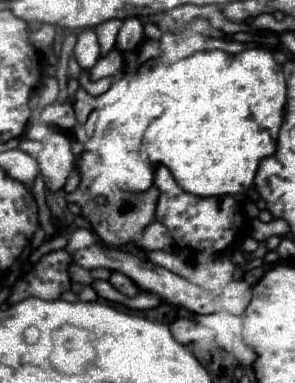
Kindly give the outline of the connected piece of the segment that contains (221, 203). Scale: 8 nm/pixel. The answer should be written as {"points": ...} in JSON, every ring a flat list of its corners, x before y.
{"points":[[163,165,155,167,155,185,161,191,155,217,159,223,163,223,169,229,179,251,195,251,195,253,207,251,207,253,217,255,217,253,227,251,233,245,235,217,241,213,241,207,233,197,225,195,225,197,201,199,201,197,189,195,175,183,173,175]]}

